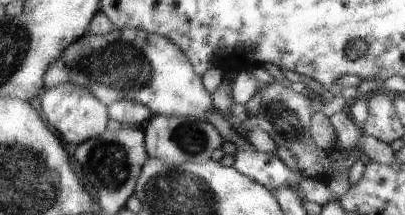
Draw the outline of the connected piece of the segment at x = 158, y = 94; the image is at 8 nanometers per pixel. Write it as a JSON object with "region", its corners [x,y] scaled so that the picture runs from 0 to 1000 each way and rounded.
{"region":[[[338,126],[277,140],[259,163],[215,153],[119,316],[111,409],[180,386],[215,405],[254,484],[326,465],[363,498],[375,540],[496,553],[526,521],[521,433],[481,330],[452,228],[405,167],[368,158]]]}

